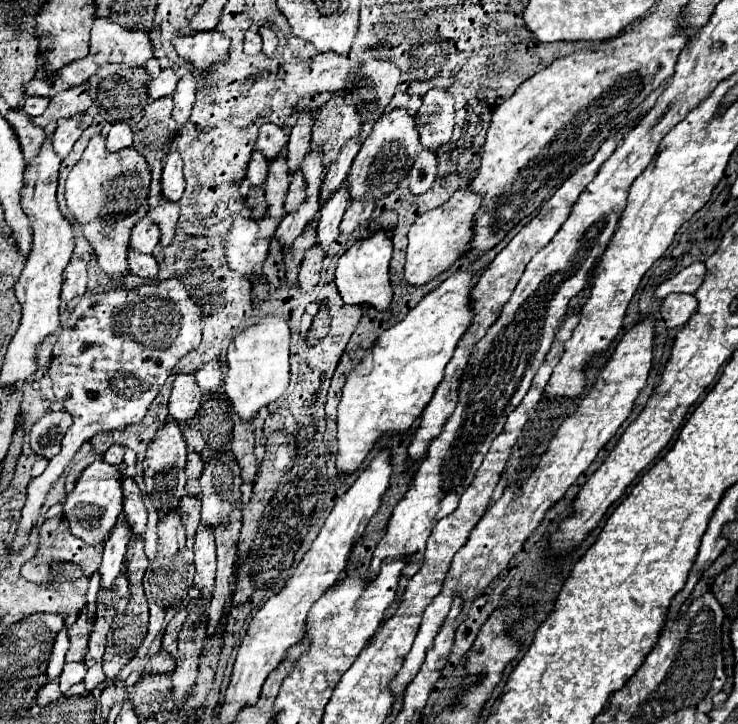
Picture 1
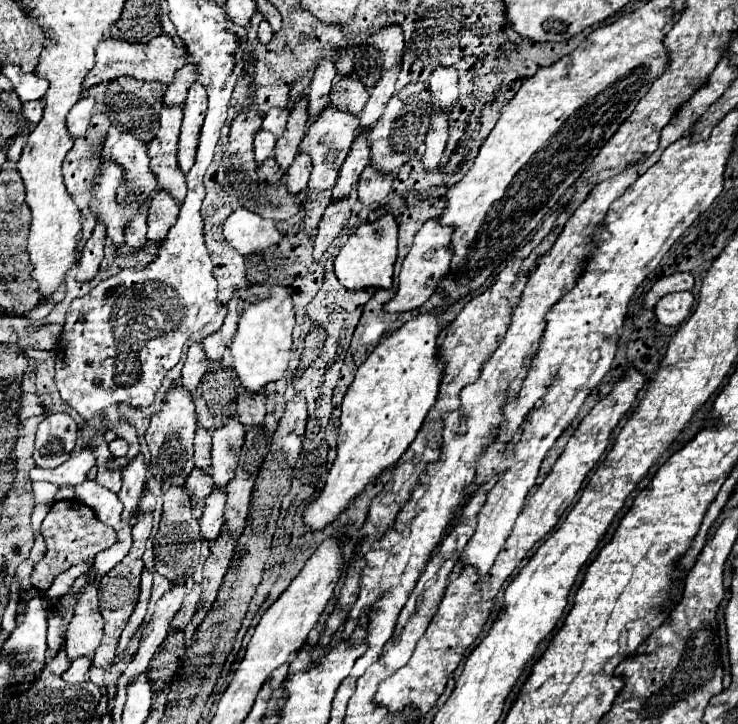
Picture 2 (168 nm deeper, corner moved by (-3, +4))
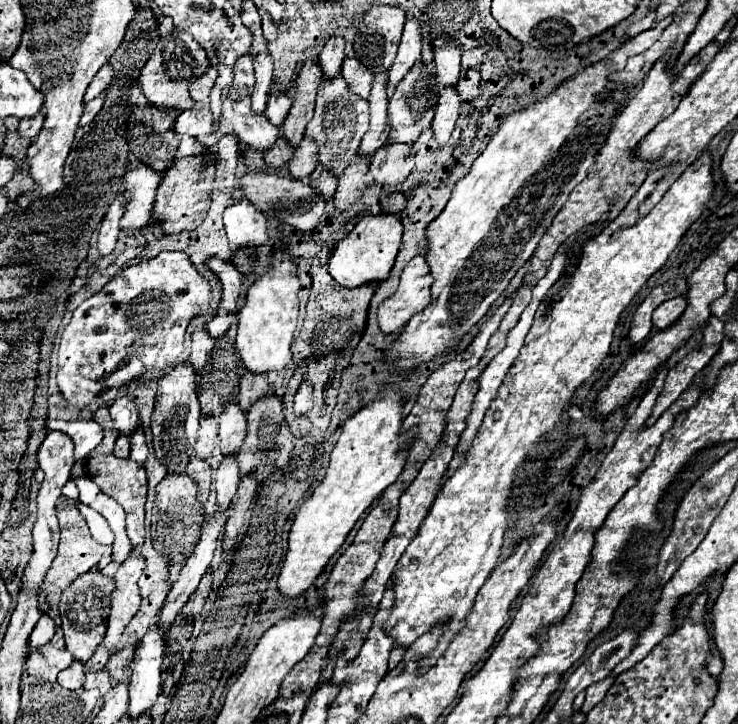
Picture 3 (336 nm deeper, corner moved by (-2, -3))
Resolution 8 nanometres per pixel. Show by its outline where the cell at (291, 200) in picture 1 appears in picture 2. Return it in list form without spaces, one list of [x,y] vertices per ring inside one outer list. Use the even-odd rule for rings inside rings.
[[[298,154],[298,158],[294,160],[294,164],[288,168],[288,180],[286,180],[286,188],[290,194],[300,194],[306,184],[308,184],[308,178],[310,178],[310,172],[312,172],[312,162],[306,154]]]

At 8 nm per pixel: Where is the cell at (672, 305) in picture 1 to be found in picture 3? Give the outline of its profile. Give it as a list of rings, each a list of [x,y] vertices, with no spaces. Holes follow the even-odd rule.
[[[675,297],[675,299],[669,299],[669,301],[661,303],[653,311],[653,325],[657,329],[665,329],[667,325],[673,325],[681,317],[681,313],[685,311],[685,307],[687,307],[685,297]]]

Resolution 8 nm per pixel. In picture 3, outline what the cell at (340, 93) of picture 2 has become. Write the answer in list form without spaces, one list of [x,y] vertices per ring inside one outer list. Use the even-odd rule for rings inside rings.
[[[345,57],[341,75],[345,75],[345,81],[353,89],[353,93],[357,93],[359,97],[365,97],[365,99],[369,97],[371,83],[373,83],[373,73],[365,65],[361,65],[359,59]]]

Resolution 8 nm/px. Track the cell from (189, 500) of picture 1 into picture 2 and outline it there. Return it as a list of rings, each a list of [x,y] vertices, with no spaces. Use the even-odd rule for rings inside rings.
[[[194,470],[192,476],[186,480],[184,488],[188,494],[200,494],[200,498],[198,498],[198,504],[200,504],[212,492],[212,478],[200,470]]]

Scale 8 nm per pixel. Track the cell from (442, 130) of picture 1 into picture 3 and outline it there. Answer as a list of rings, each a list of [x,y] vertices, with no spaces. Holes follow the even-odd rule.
[[[447,43],[435,51],[435,67],[437,79],[441,85],[455,85],[461,69],[461,51],[455,43]]]

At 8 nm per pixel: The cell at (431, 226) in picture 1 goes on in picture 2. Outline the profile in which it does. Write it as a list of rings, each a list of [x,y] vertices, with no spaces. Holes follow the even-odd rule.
[[[438,218],[426,220],[422,224],[422,228],[414,236],[414,244],[412,244],[410,252],[406,254],[406,258],[402,262],[402,270],[400,270],[400,276],[398,276],[398,292],[384,306],[388,312],[416,310],[434,294],[436,286],[440,284],[440,280],[446,276],[446,272],[450,268],[450,260],[452,260],[452,254],[454,254],[452,246],[450,246],[452,232],[454,232],[454,228],[442,226]]]

